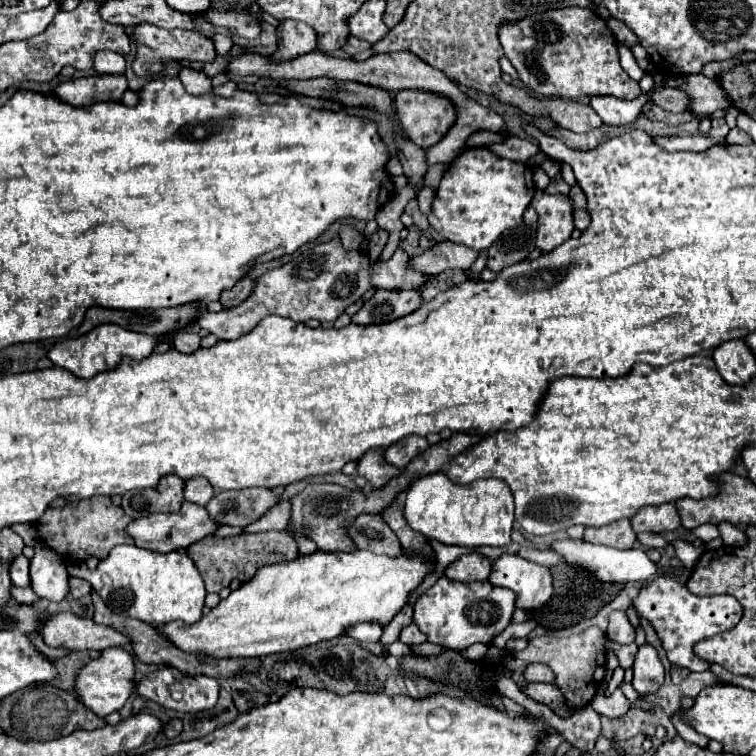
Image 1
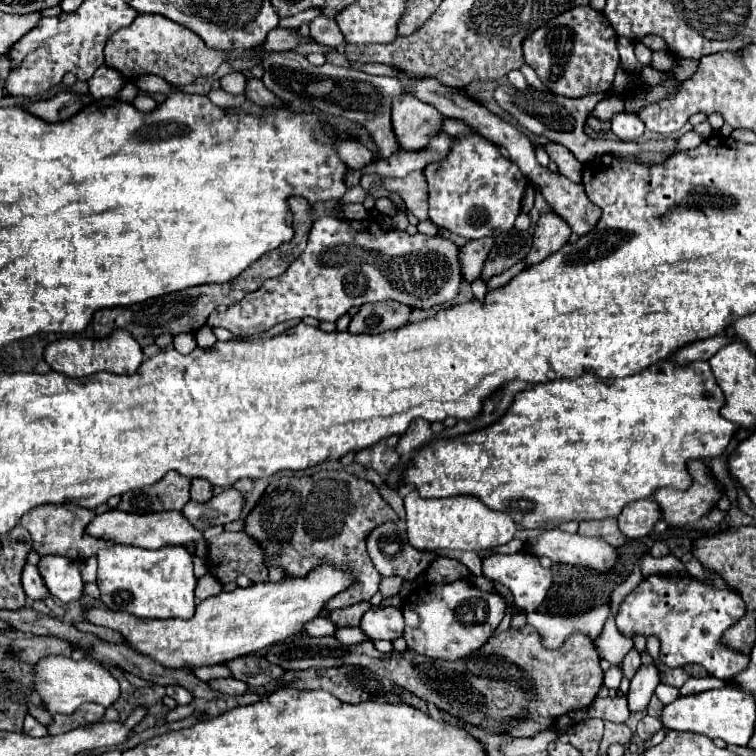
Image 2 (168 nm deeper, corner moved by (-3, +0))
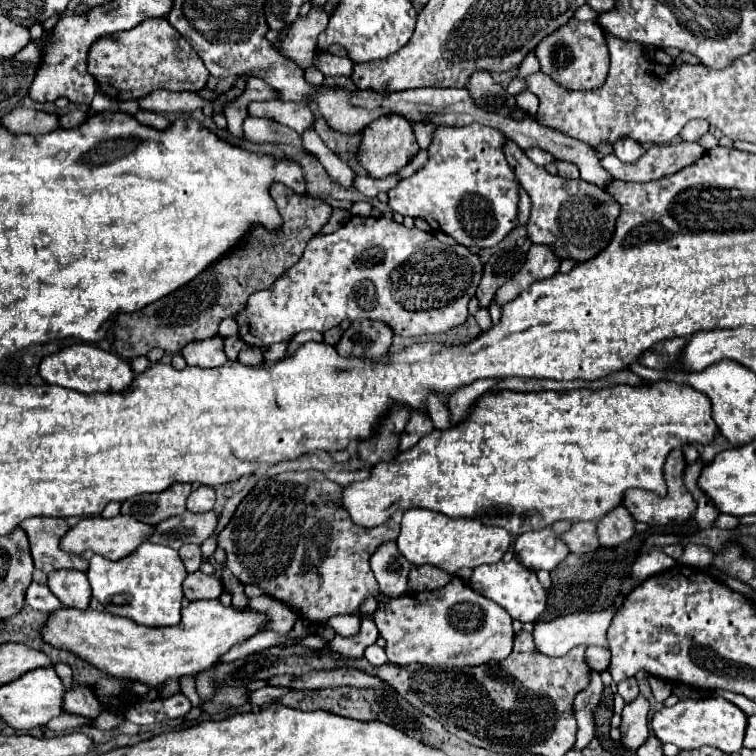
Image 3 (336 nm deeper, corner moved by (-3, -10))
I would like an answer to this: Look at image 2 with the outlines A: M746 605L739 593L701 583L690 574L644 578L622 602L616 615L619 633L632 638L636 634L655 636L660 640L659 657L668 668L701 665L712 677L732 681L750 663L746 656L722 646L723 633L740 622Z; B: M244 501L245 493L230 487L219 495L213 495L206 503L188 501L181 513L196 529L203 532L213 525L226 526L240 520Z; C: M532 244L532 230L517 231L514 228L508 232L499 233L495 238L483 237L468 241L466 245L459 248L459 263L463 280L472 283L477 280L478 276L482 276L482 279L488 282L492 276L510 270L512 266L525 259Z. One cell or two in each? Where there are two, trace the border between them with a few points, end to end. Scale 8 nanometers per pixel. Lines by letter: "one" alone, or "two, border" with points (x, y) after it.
A: one
B: one
C: two, border (495, 238), (481, 268), (481, 275)

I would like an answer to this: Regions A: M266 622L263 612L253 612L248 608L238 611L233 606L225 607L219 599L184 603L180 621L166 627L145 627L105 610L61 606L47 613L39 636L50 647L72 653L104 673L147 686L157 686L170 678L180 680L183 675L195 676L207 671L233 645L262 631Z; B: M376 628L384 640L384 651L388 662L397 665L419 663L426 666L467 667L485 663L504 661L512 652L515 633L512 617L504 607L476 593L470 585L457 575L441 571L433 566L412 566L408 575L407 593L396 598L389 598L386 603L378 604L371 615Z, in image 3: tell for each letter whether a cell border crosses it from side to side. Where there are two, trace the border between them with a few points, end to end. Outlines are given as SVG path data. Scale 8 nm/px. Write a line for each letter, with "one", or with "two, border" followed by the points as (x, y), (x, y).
A: one
B: two, border (451, 576), (445, 584), (438, 588), (407, 592)

